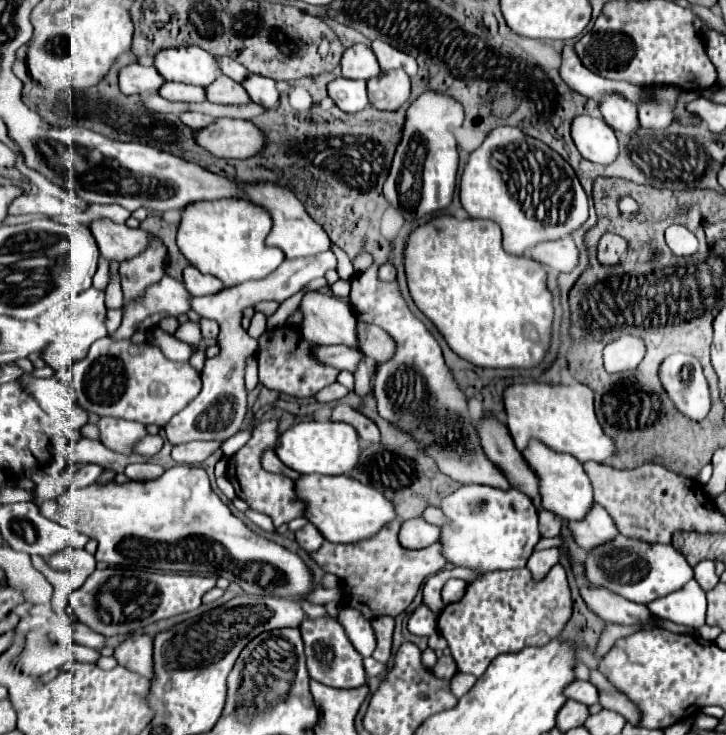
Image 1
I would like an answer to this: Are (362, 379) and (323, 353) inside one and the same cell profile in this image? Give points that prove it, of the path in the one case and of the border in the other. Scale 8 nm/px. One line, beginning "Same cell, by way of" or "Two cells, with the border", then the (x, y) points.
Two cells, with the border (354, 374), (355, 370), (358, 370), (359, 364), (365, 359)

